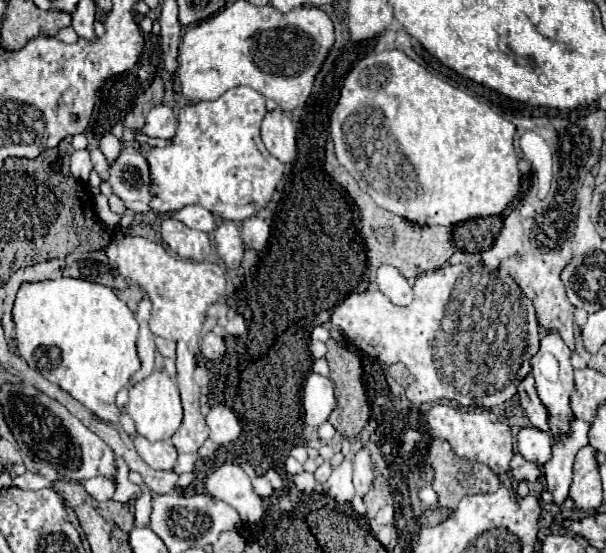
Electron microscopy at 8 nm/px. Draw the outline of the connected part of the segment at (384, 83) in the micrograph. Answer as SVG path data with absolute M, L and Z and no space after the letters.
M386 50L380 54L365 56L350 70L350 74L344 80L340 100L330 116L330 134L334 140L338 162L354 176L354 180L360 184L360 188L372 196L372 200L386 208L392 214L398 214L410 222L418 224L440 224L440 226L456 226L470 218L482 218L482 216L494 216L500 214L512 198L520 190L520 170L518 170L518 156L514 152L514 124L508 122L498 108L494 108L484 97L478 96L463 85L458 85L450 80L442 78L427 70L421 64L410 60L402 50Z

